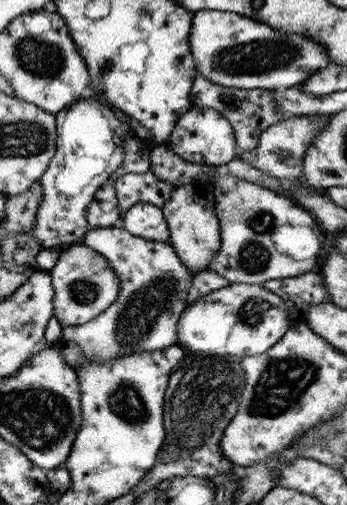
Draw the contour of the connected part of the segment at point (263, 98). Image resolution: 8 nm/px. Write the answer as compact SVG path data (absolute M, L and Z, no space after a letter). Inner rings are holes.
M200 75L194 77L192 86L190 86L190 107L191 108L209 108L220 113L230 124L232 128L235 142L241 151L251 151L258 143L259 133L284 119L284 115L280 115L272 103L272 91L261 89L238 89L230 87L222 87L220 85L208 82Z

